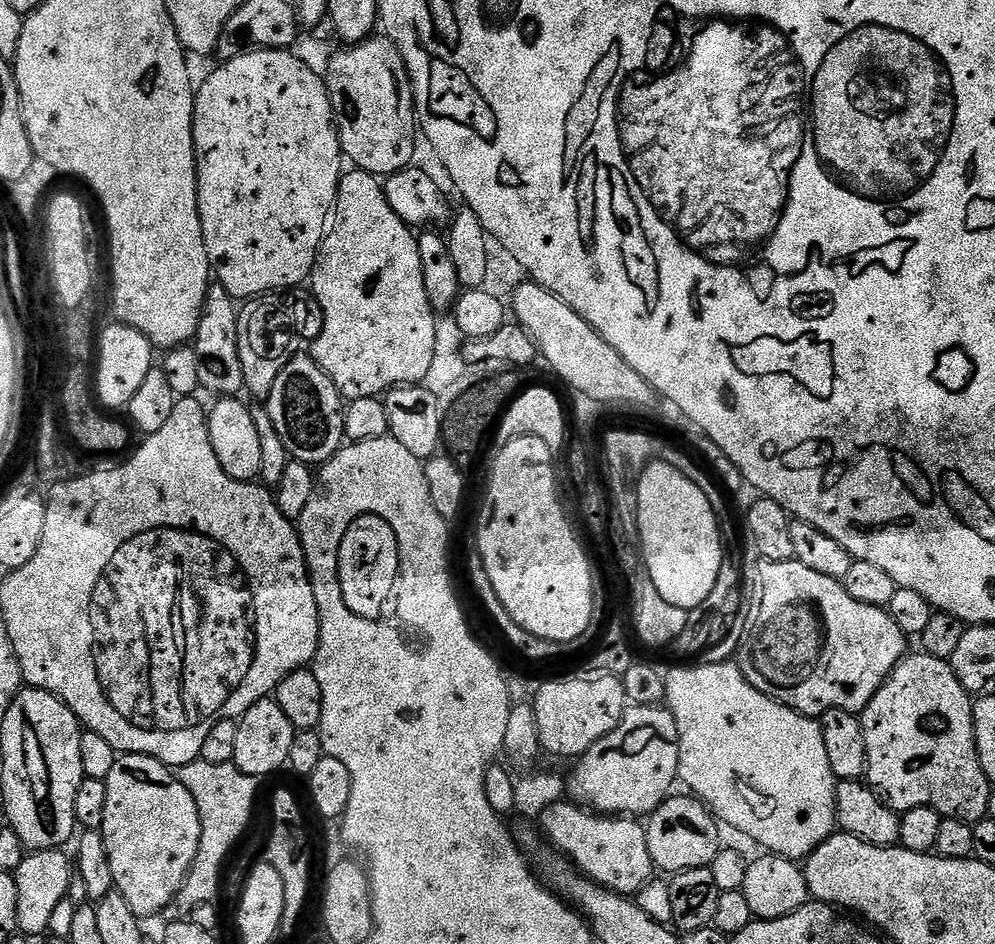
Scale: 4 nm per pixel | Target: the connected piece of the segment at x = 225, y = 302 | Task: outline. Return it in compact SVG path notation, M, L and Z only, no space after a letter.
M216 286L209 291L208 300L204 303L204 313L198 324L194 347L198 354L198 378L200 387L206 393L213 392L216 398L236 398L245 391L244 375L242 374L242 362L238 354L238 326L240 325L240 313L238 304L229 296L223 288Z

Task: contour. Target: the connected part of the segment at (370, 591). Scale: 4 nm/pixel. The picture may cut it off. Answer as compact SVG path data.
M368 513L350 524L339 547L339 582L348 609L367 620L379 619L386 602L395 593L400 575L400 547L391 521Z

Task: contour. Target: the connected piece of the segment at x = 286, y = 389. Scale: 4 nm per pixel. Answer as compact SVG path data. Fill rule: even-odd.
M297 354L278 374L274 390L270 390L266 405L278 437L285 444L289 457L309 466L323 466L345 443L345 401L330 382L330 378L308 354Z

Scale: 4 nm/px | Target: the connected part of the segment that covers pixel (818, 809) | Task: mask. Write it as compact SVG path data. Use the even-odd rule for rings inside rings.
M734 662L728 664L700 664L697 668L672 668L667 669L664 678L664 694L666 697L666 707L671 712L674 722L678 726L680 735L680 774L679 779L684 780L684 784L689 793L697 800L704 801L708 805L709 812L716 817L721 825L733 828L736 832L741 832L744 836L749 836L756 844L761 844L761 849L767 850L774 856L785 856L788 860L797 862L807 861L808 856L822 842L826 842L828 837L837 831L836 822L836 786L837 778L834 770L830 770L830 758L826 754L826 742L822 742L822 730L819 723L813 717L804 716L795 708L787 708L784 704L779 704L777 700L772 700L762 690L750 686L742 674L742 670Z

